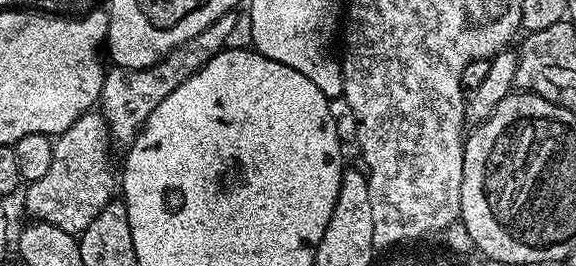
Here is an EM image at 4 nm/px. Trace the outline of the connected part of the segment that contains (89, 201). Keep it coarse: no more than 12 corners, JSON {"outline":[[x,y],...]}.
{"outline":[[86,111],[24,188],[42,223],[80,236],[115,199],[109,126]]}

